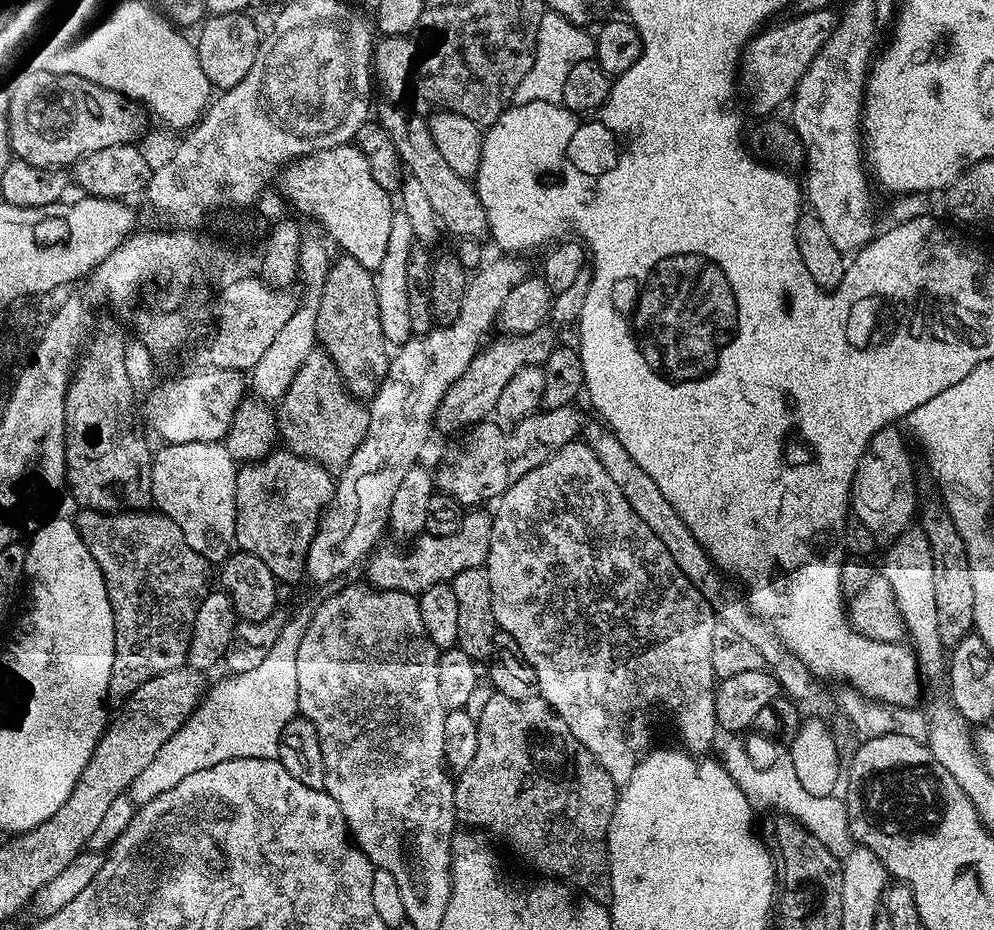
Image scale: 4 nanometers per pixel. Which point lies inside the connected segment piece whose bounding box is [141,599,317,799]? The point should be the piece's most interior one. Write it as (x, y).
(243, 717)

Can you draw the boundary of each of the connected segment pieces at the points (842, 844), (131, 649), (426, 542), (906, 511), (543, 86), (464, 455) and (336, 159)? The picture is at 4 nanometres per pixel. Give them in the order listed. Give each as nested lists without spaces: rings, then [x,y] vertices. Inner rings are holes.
[[[717,731],[714,756],[719,760],[720,766],[726,770],[726,774],[730,774],[730,778],[734,778],[738,790],[742,790],[742,794],[746,794],[748,803],[752,805],[753,809],[776,808],[772,810],[791,816],[810,834],[814,834],[814,838],[818,838],[818,842],[822,842],[822,846],[826,846],[826,850],[830,850],[830,854],[841,858],[850,854],[854,841],[848,825],[847,803],[841,797],[839,800],[839,795],[836,794],[819,796],[810,794],[810,790],[805,790],[802,782],[798,782],[798,774],[794,774],[794,762],[791,755],[784,754],[784,756],[778,757],[773,764],[759,768],[755,758],[748,753],[748,748],[744,745],[744,738],[743,735],[734,732]]]
[[[85,508],[77,513],[77,516],[74,516],[76,529],[80,532],[82,542],[86,542],[86,550],[90,550],[94,562],[98,562],[98,570],[102,570],[102,578],[106,582],[106,594],[110,598],[110,610],[114,614],[114,666],[110,670],[108,700],[111,703],[114,702],[113,705],[119,706],[130,698],[130,694],[134,694],[134,690],[138,690],[138,686],[142,686],[142,682],[150,682],[150,678],[154,678],[158,674],[166,674],[175,668],[185,667],[194,630],[194,618],[198,618],[198,606],[210,591],[210,585],[208,585],[210,565],[206,558],[202,558],[202,554],[198,554],[198,550],[194,550],[194,546],[190,546],[190,542],[186,542],[186,534],[182,534],[182,530],[178,530],[176,523],[159,510],[95,512],[92,508]]]
[[[472,510],[465,515],[462,526],[454,534],[430,536],[421,534],[415,537],[409,552],[399,552],[396,548],[380,546],[371,553],[367,561],[367,583],[374,588],[385,588],[395,592],[419,594],[435,584],[449,583],[462,570],[483,568],[488,562],[490,534],[492,533],[492,516],[484,510]]]
[[[889,426],[878,430],[878,434],[870,438],[870,446],[866,446],[866,454],[862,454],[858,470],[852,479],[851,515],[855,519],[857,516],[861,526],[883,542],[891,542],[902,535],[918,512],[916,472],[912,469],[912,456],[904,441],[905,433],[900,433],[898,429],[899,427]]]
[[[545,11],[540,29],[534,62],[530,66],[530,74],[518,82],[515,103],[550,102],[560,104],[562,101],[562,86],[566,86],[566,78],[570,70],[578,66],[578,62],[595,57],[596,41],[591,31],[585,30],[581,25],[571,24],[565,16],[557,12]]]
[[[568,404],[559,406],[557,409],[544,408],[535,412],[533,416],[526,417],[525,420],[519,420],[509,428],[499,423],[496,423],[497,425],[488,423],[492,422],[481,422],[475,425],[469,431],[472,433],[469,434],[464,449],[449,464],[442,465],[440,473],[437,471],[434,476],[434,484],[439,491],[450,494],[450,498],[454,498],[465,506],[484,506],[487,500],[499,501],[500,497],[506,494],[506,490],[510,490],[510,486],[514,486],[514,482],[522,478],[522,474],[530,474],[530,470],[542,466],[542,462],[546,462],[555,452],[562,450],[562,446],[573,443],[583,433],[586,417],[584,418],[576,406]]]
[[[355,143],[339,144],[330,150],[299,156],[282,169],[284,185],[280,192],[300,212],[313,216],[333,245],[340,247],[345,256],[358,258],[362,266],[376,269],[386,258],[386,246],[390,242],[390,222],[394,200],[388,197],[388,188],[374,182],[370,162]]]

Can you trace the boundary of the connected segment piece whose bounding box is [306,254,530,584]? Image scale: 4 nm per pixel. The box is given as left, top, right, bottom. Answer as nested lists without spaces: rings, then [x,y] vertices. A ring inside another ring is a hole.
[[[500,254],[497,260],[489,259],[469,279],[466,286],[466,294],[462,294],[462,310],[458,310],[458,318],[454,318],[452,324],[433,327],[432,331],[417,335],[415,338],[399,345],[400,352],[388,361],[388,373],[377,390],[376,395],[370,401],[368,413],[370,414],[370,426],[366,430],[366,438],[362,446],[350,458],[350,462],[339,473],[336,480],[336,493],[332,496],[332,502],[324,510],[320,517],[320,525],[314,534],[308,551],[307,579],[316,580],[320,584],[330,582],[338,576],[347,577],[348,571],[356,563],[367,561],[370,553],[381,543],[380,535],[388,528],[388,515],[390,514],[390,502],[394,502],[394,494],[406,470],[417,467],[420,455],[428,444],[428,435],[434,432],[436,411],[450,386],[462,378],[466,366],[481,351],[485,343],[484,335],[500,319],[502,302],[510,295],[510,290],[518,286],[529,274],[530,268],[524,264],[516,264],[517,257],[512,254]]]

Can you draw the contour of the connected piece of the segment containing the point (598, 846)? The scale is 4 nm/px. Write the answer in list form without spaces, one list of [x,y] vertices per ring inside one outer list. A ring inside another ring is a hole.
[[[492,694],[484,709],[478,712],[476,725],[478,750],[470,766],[455,777],[452,790],[457,821],[489,837],[497,836],[514,855],[521,856],[545,877],[555,878],[576,890],[584,888],[580,890],[591,900],[611,901],[608,827],[614,814],[618,786],[610,774],[606,774],[594,754],[570,734],[570,726],[562,722],[559,714],[539,694],[525,700]]]

